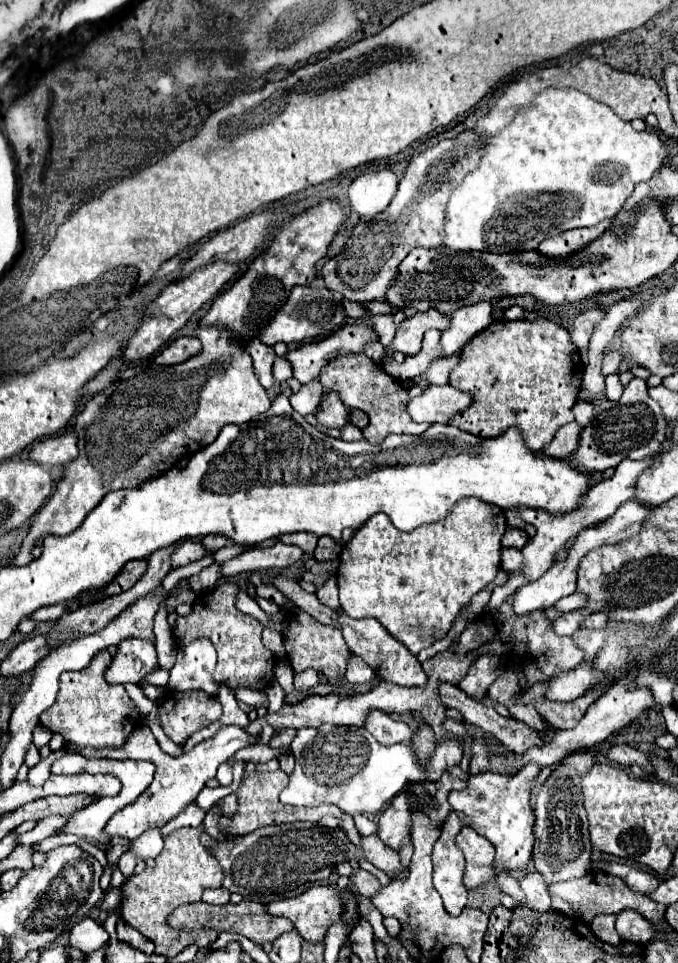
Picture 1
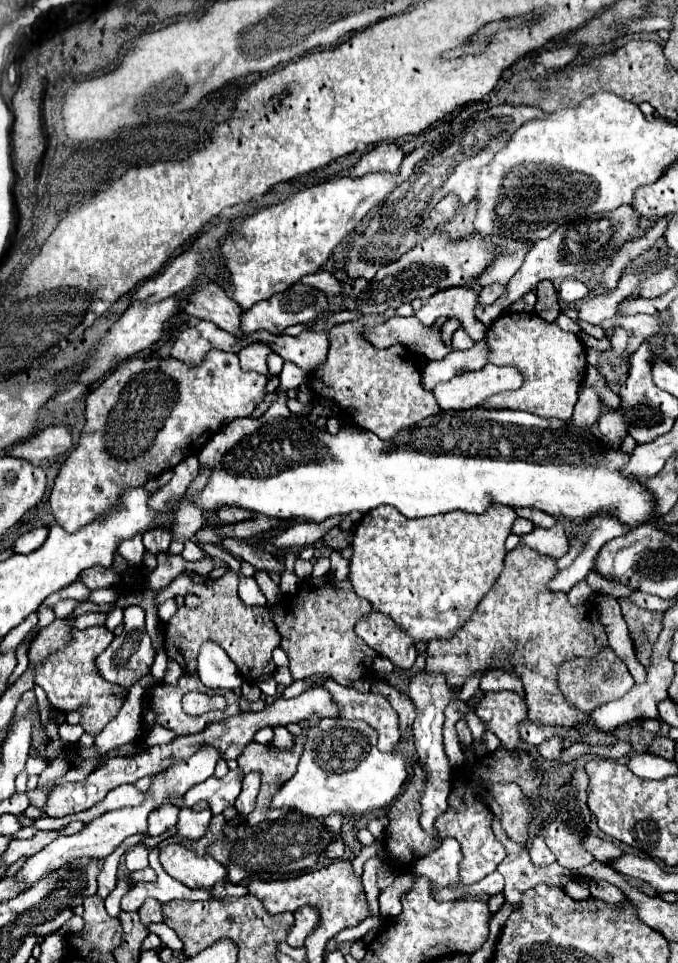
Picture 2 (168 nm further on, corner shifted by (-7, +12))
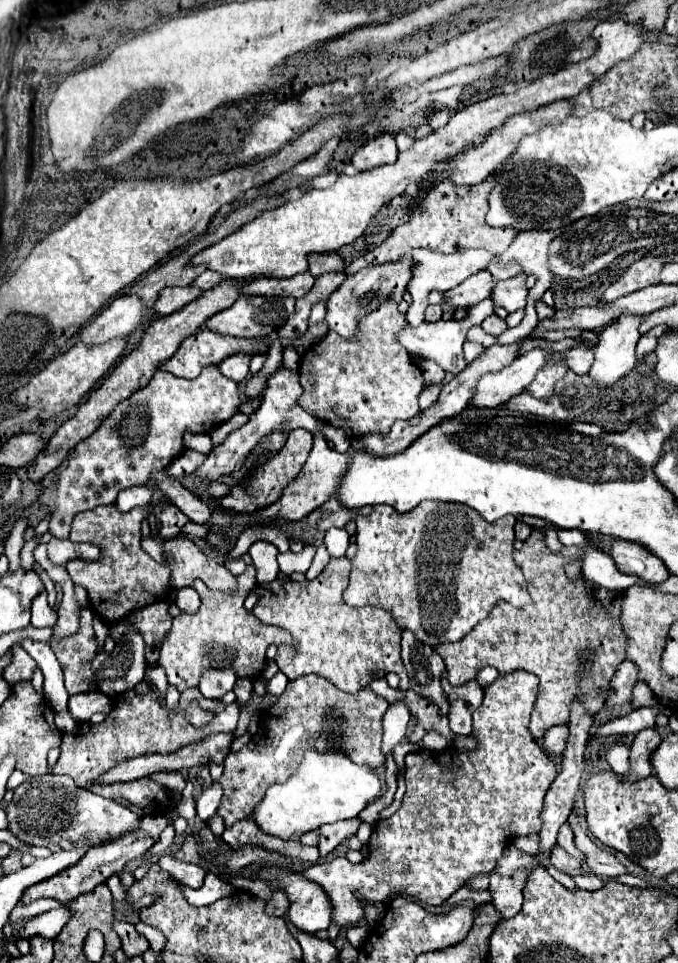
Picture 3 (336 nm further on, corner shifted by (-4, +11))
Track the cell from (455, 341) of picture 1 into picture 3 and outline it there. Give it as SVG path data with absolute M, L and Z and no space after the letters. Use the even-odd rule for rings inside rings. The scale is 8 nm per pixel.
M517 275L507 281L495 281L491 299L497 307L507 309L509 313L525 309L525 297L527 297L527 287L525 287L525 277L527 275Z

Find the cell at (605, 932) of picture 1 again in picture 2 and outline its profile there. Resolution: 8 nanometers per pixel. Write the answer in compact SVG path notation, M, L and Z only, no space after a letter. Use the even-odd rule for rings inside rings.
M590 880L590 892L594 898L600 898L600 900L610 902L610 904L618 904L624 900L622 890L606 880Z

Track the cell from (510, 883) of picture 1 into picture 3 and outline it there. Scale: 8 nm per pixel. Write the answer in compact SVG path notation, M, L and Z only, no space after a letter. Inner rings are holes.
M507 845L505 851L503 851L503 857L497 861L497 867L495 867L495 873L499 875L505 875L505 877L513 877L517 871L535 871L543 867L533 855L527 855L523 851L519 851L515 845Z

